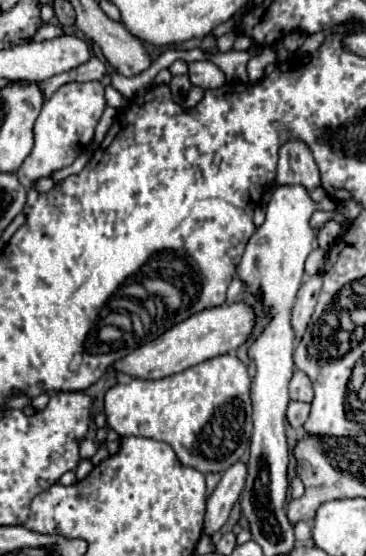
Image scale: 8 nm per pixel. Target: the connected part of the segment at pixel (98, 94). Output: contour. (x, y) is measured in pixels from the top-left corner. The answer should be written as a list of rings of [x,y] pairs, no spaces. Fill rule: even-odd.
[[[100,81],[88,83],[66,83],[58,87],[50,99],[44,101],[44,107],[34,123],[34,147],[16,171],[24,187],[32,187],[40,177],[48,177],[52,171],[72,163],[76,155],[92,141],[96,123],[106,109],[104,85]]]

